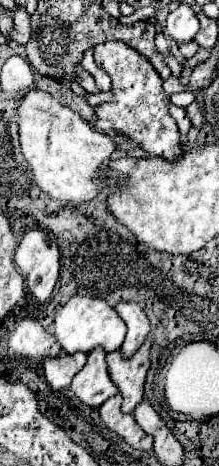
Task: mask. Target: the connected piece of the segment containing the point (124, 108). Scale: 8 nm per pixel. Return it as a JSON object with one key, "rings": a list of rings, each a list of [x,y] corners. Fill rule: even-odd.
{"rings":[[[106,41],[94,47],[96,65],[106,71],[112,79],[114,101],[100,103],[96,107],[96,115],[100,119],[108,119],[114,131],[120,131],[134,139],[142,149],[152,155],[162,155],[164,159],[180,157],[180,133],[176,121],[168,113],[168,93],[162,89],[162,79],[156,69],[140,57],[132,47],[122,41]]]}

